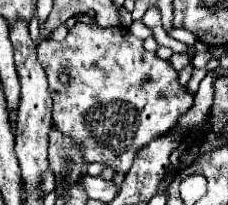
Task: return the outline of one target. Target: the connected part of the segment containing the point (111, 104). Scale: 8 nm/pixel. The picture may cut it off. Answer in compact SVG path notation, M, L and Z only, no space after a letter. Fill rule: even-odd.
M76 23L64 41L44 39L38 43L38 61L48 75L50 95L54 99L54 127L82 145L88 163L104 163L122 175L130 171L136 153L152 139L174 129L178 117L188 113L194 103L194 97L178 85L178 71L172 63L146 51L142 43L128 27L102 29L96 23ZM60 73L68 75L68 83L60 81Z

